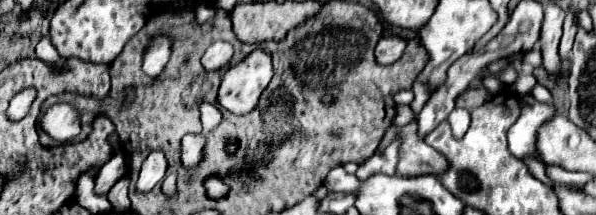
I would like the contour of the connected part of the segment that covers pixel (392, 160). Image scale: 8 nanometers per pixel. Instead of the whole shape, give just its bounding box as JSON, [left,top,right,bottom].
[357,137,399,181]

